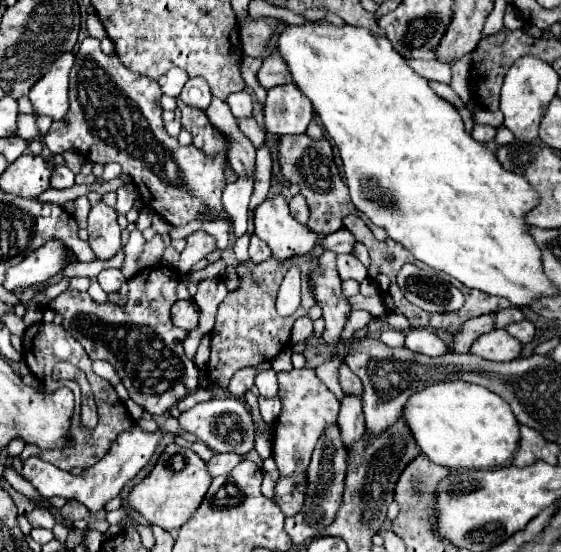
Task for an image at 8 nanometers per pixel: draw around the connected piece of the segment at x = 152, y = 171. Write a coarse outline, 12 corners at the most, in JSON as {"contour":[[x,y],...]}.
{"contour":[[84,38],[52,154],[118,162],[172,226],[226,216],[226,160],[180,146],[158,82]]}

